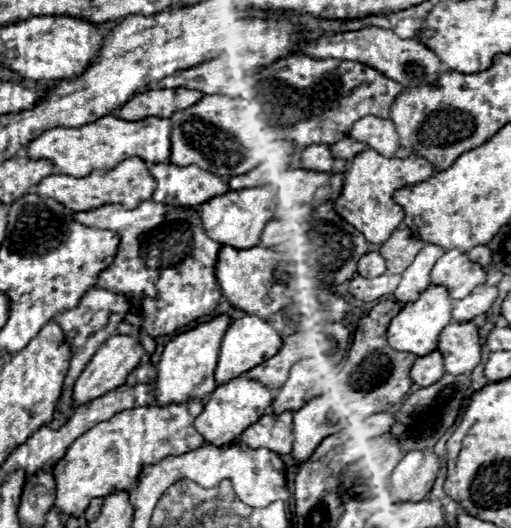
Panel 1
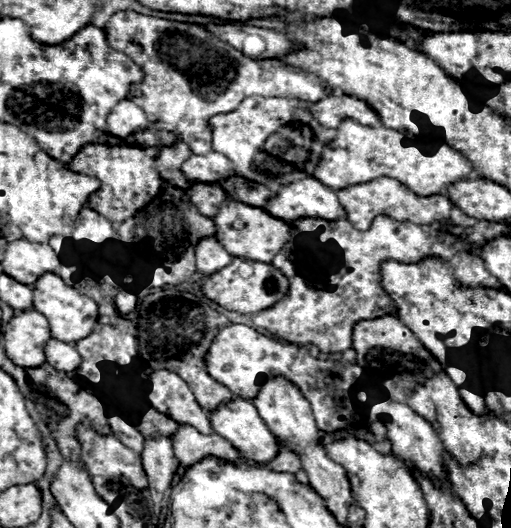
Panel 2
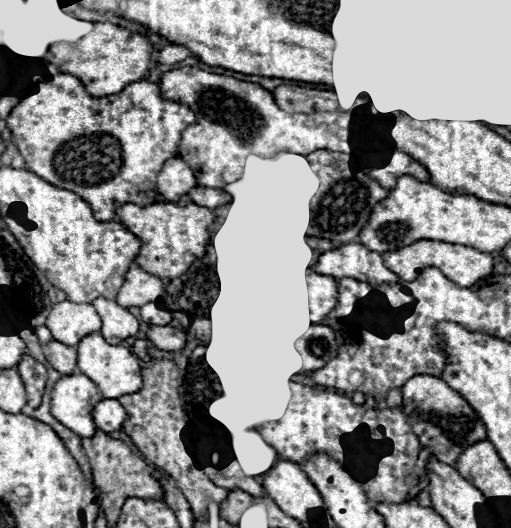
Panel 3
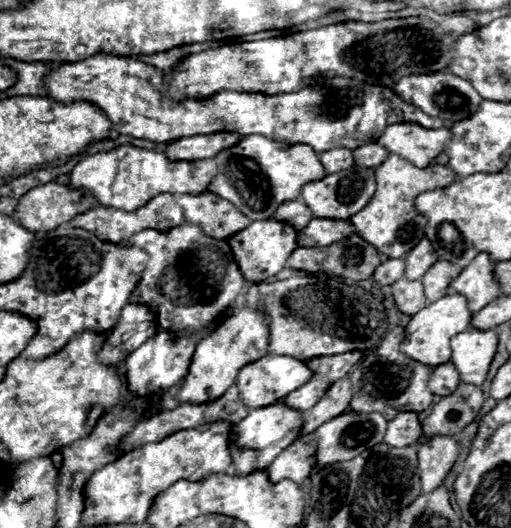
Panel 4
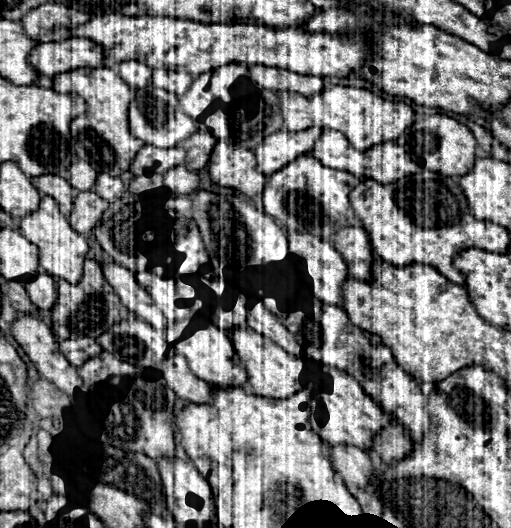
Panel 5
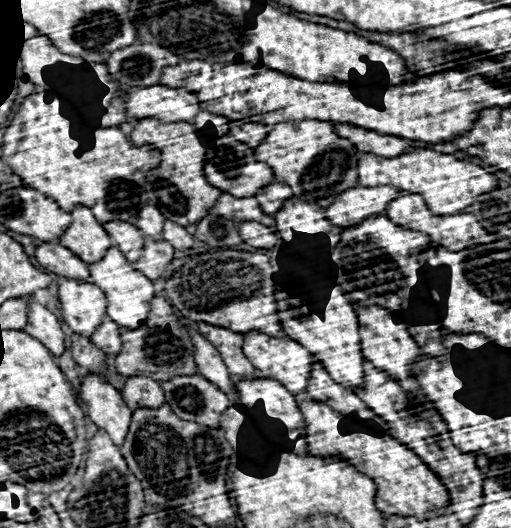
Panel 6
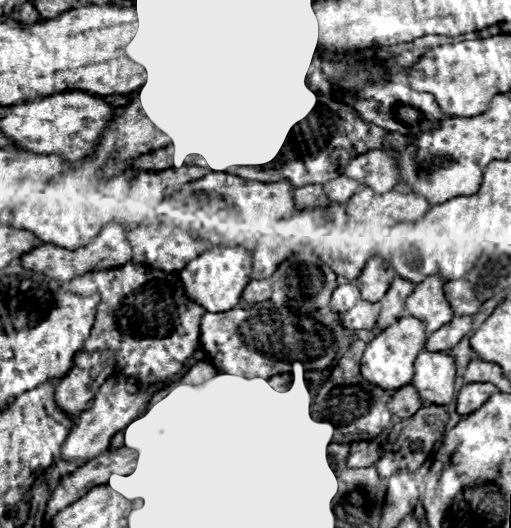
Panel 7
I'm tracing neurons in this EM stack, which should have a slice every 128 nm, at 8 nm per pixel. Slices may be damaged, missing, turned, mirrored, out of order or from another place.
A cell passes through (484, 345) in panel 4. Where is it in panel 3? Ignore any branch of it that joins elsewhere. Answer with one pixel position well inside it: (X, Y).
(73, 398)

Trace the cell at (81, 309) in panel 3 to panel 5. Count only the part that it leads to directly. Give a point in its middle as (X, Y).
(13, 192)

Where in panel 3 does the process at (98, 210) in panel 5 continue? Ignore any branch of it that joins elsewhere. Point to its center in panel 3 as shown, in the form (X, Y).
(164, 337)

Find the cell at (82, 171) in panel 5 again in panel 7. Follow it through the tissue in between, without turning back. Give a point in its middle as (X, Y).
(375, 278)

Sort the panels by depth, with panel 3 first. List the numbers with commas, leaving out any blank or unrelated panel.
3, 2, 1, 7, 4, 6, 5

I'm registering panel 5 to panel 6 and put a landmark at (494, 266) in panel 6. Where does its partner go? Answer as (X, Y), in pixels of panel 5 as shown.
(435, 202)

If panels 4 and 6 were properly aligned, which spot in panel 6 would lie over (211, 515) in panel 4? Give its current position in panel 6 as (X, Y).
(332, 509)

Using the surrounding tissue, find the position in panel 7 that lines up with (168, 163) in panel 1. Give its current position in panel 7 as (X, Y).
(136, 230)

